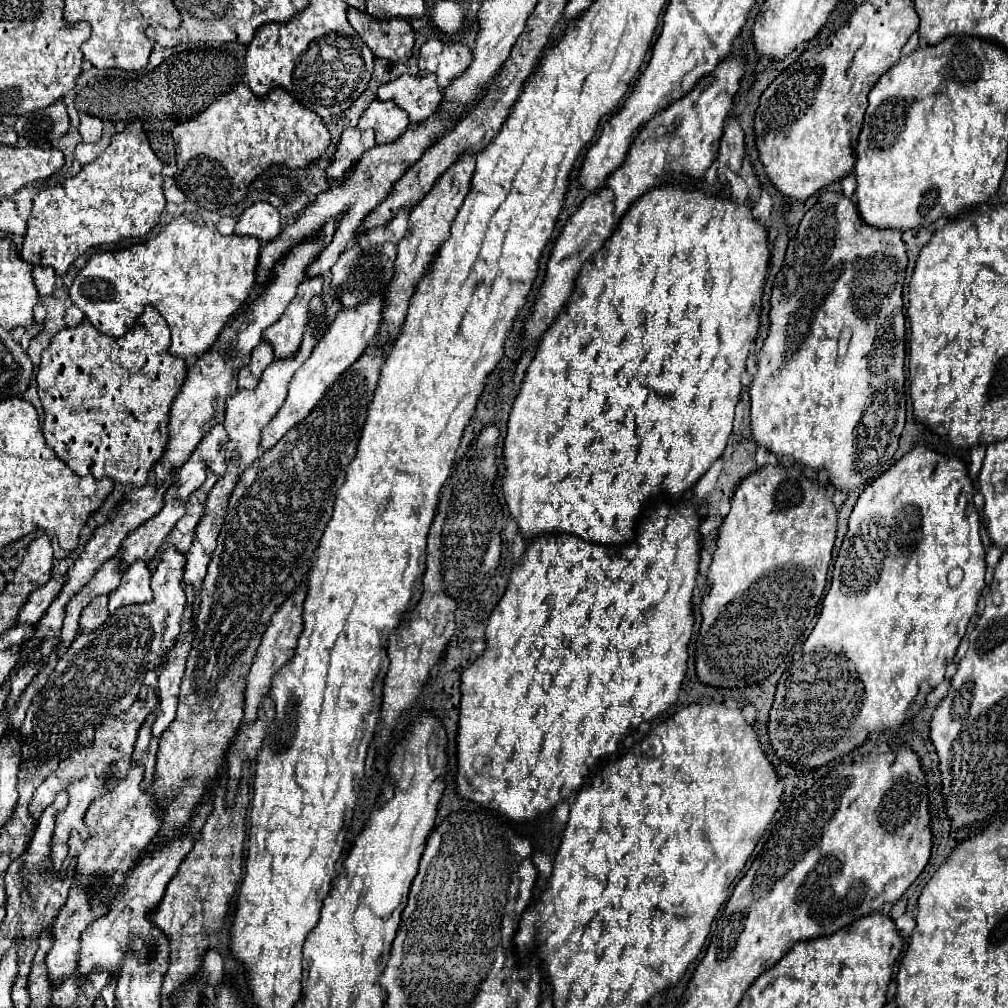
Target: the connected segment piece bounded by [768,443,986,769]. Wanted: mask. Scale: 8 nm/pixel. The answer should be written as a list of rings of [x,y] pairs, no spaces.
[[[916,443],[902,459],[898,459],[886,473],[876,477],[872,483],[864,487],[860,493],[850,519],[848,519],[848,533],[842,541],[842,547],[838,551],[838,559],[834,563],[832,571],[832,587],[824,597],[820,619],[810,633],[810,637],[804,641],[802,649],[792,657],[792,665],[782,673],[774,705],[770,709],[770,723],[768,723],[768,735],[770,743],[776,749],[780,757],[788,757],[794,767],[800,765],[800,755],[804,755],[806,769],[814,769],[820,765],[826,765],[828,761],[842,757],[850,753],[852,749],[860,747],[870,731],[874,729],[898,729],[904,721],[908,721],[912,715],[920,711],[924,705],[926,695],[944,681],[944,673],[948,663],[952,663],[954,653],[968,629],[968,623],[972,615],[976,613],[976,603],[980,599],[980,591],[984,589],[984,575],[986,575],[986,549],[980,539],[980,515],[974,507],[974,483],[968,473],[968,465],[960,461],[958,457],[946,457],[936,453],[934,449]]]

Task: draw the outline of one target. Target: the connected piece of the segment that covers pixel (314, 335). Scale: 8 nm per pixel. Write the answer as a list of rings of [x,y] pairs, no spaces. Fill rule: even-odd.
[[[310,325],[304,333],[304,339],[302,339],[302,345],[300,345],[300,351],[296,353],[294,359],[288,359],[288,361],[274,361],[266,367],[262,379],[260,379],[260,385],[254,389],[254,391],[246,391],[246,389],[240,389],[232,395],[232,399],[226,401],[226,419],[224,419],[224,429],[228,433],[228,459],[236,459],[238,461],[238,469],[240,473],[246,471],[254,461],[256,457],[260,457],[260,433],[262,429],[266,427],[266,423],[276,415],[276,411],[280,409],[280,405],[284,403],[284,397],[288,393],[288,383],[292,379],[292,375],[296,373],[296,369],[310,357],[314,345],[318,343],[318,331]]]

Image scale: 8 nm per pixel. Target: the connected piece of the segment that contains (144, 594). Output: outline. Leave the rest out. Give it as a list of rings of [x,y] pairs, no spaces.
[[[136,561],[128,567],[128,571],[122,577],[122,583],[118,589],[110,595],[108,611],[114,613],[122,605],[132,603],[148,603],[152,601],[152,589],[150,589],[150,571],[144,561]]]

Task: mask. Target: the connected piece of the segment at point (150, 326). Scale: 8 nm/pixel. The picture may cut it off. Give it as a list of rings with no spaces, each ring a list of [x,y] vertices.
[[[146,307],[144,313],[140,315],[140,319],[136,321],[136,325],[124,335],[124,337],[110,337],[100,333],[88,319],[84,319],[78,327],[68,327],[56,333],[56,337],[52,339],[52,345],[48,349],[44,349],[42,353],[42,363],[40,363],[40,371],[36,375],[38,381],[38,395],[44,407],[44,437],[46,437],[46,445],[76,473],[76,475],[94,475],[96,479],[102,477],[110,477],[116,483],[124,483],[124,485],[134,485],[134,487],[144,487],[148,483],[148,473],[152,469],[152,465],[160,459],[160,453],[164,453],[164,441],[168,441],[168,413],[170,413],[170,405],[176,397],[176,393],[180,391],[182,383],[184,383],[184,373],[186,373],[186,363],[180,357],[172,357],[170,351],[170,329],[168,323],[164,321],[164,317],[160,317],[160,313],[152,307]]]

